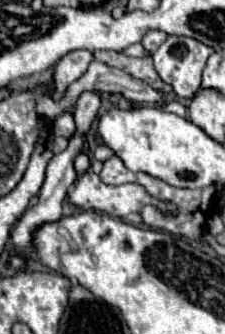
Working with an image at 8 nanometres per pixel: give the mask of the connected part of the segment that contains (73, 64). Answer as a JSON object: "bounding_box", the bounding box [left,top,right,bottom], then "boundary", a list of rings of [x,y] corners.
{"bounding_box":[53,50,93,98],"boundary":[[[75,50],[67,56],[63,56],[63,60],[59,60],[55,64],[55,76],[53,76],[53,98],[61,98],[67,90],[67,86],[71,82],[75,82],[77,78],[83,76],[83,72],[87,70],[89,62],[93,60],[93,54],[87,50]]]}

